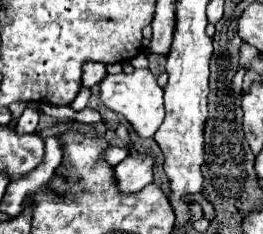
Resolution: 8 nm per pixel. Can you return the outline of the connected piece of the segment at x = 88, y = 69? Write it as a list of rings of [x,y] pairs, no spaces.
[[[85,63],[83,65],[83,87],[95,87],[107,75],[107,67],[103,63]]]

